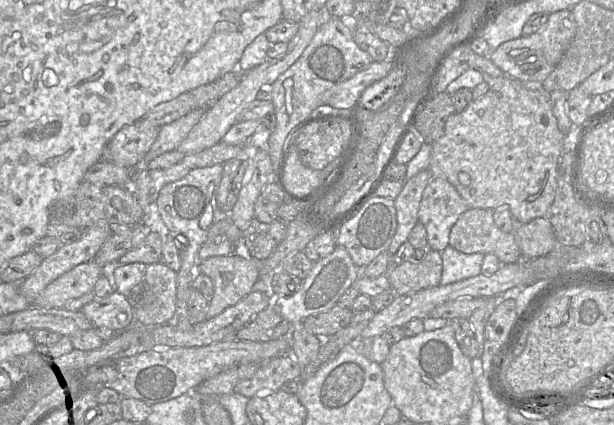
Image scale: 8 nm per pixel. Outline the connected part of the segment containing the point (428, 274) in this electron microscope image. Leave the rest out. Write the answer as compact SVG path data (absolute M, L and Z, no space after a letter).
M429 249L420 263L406 261L394 265L391 256L391 266L386 275L396 295L405 295L439 285L441 274L441 252Z

